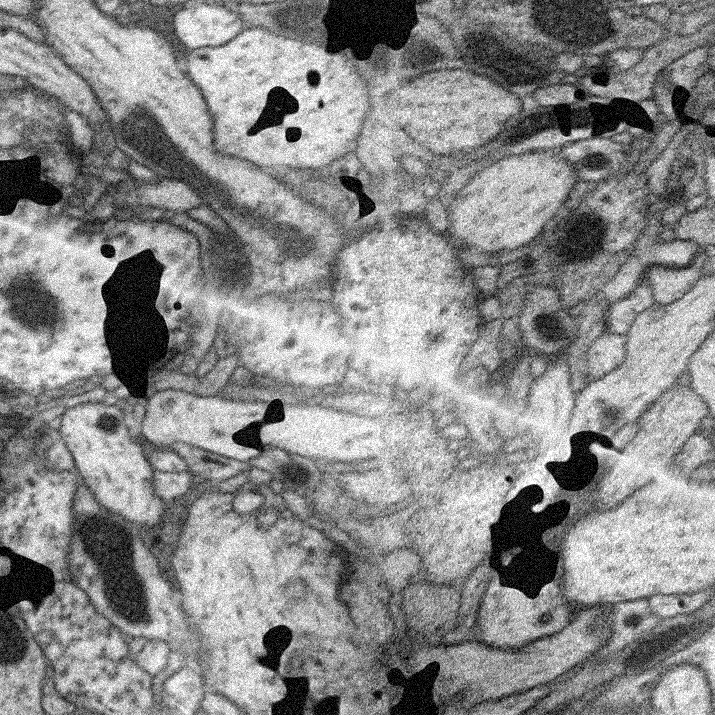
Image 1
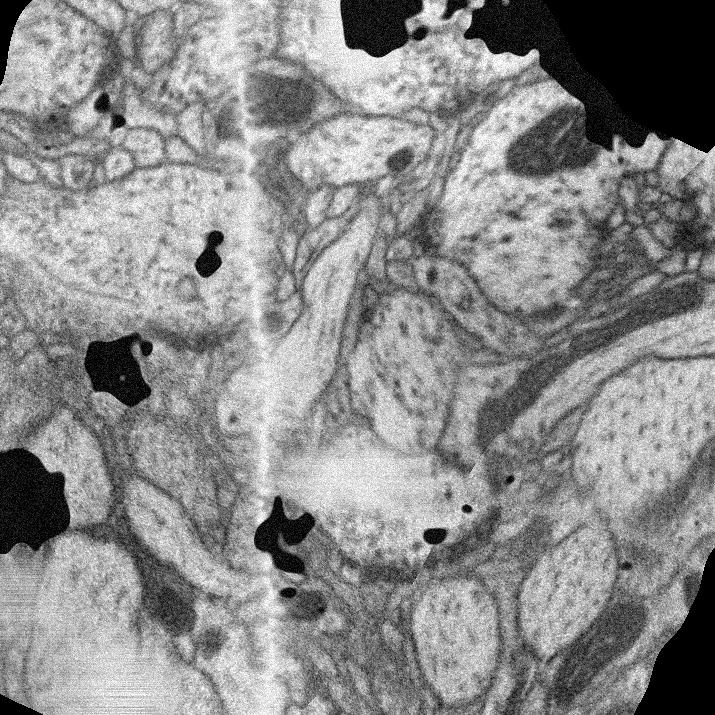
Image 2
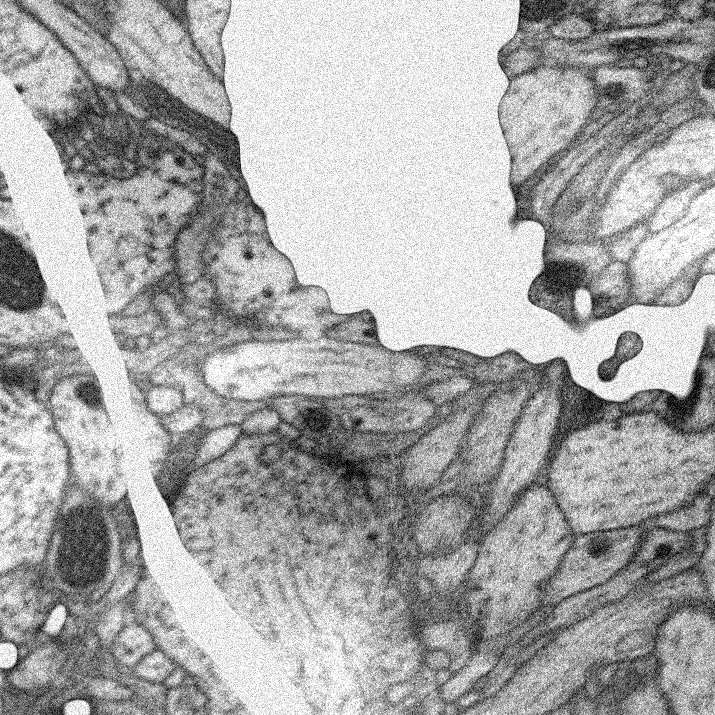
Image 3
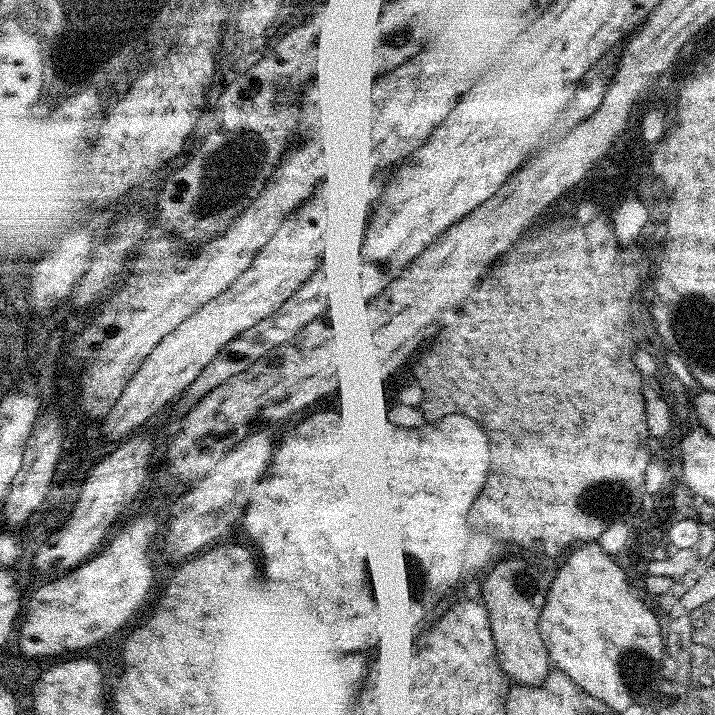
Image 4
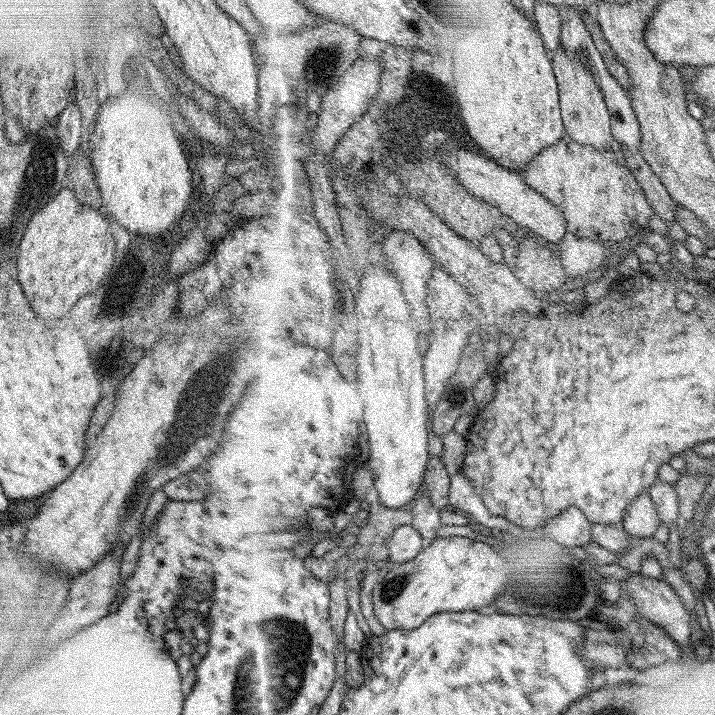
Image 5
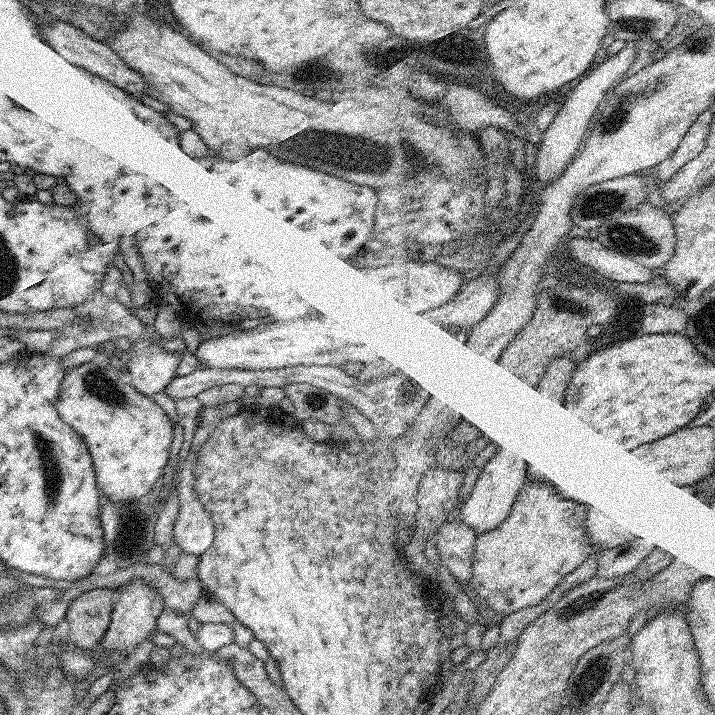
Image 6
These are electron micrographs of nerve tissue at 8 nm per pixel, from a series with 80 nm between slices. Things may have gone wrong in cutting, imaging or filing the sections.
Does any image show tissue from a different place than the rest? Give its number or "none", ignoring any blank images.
4

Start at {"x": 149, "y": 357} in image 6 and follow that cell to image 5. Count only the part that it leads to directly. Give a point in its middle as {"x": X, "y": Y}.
{"x": 405, "y": 540}

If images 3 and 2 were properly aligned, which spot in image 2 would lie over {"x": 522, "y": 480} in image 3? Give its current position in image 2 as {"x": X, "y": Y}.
{"x": 120, "y": 494}

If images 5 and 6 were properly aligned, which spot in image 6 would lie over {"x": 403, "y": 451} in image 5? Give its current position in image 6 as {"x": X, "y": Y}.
{"x": 252, "y": 355}

